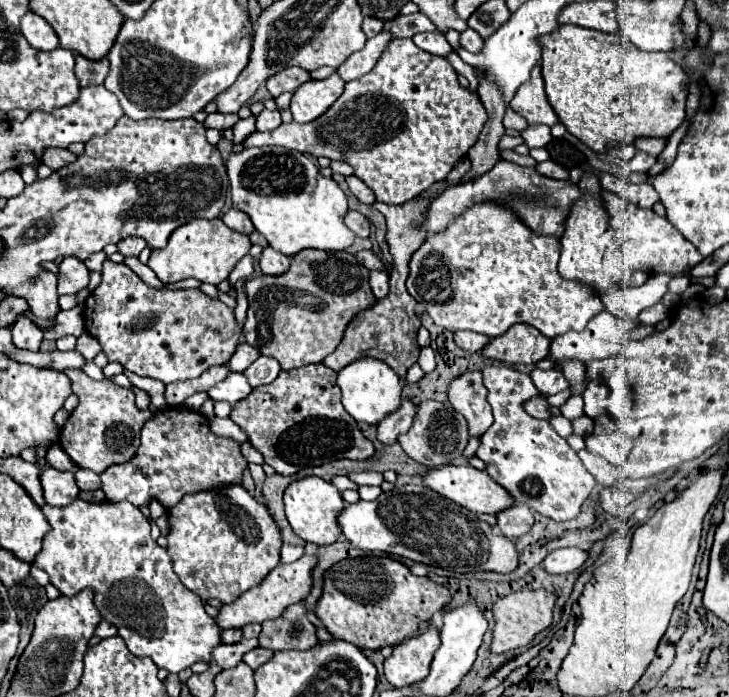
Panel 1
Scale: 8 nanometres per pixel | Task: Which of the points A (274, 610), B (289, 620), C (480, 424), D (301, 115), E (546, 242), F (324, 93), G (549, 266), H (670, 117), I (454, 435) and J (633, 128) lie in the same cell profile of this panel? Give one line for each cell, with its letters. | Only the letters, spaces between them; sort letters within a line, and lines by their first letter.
A
B
C
D F
E G
H J
I

